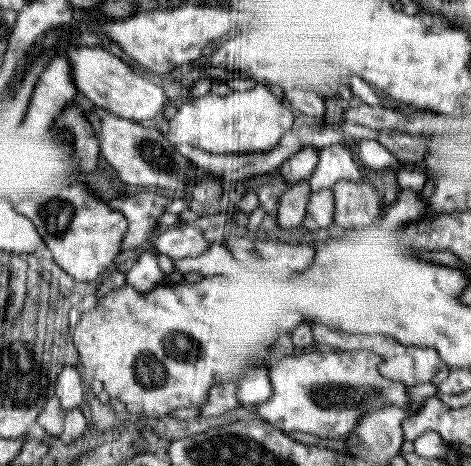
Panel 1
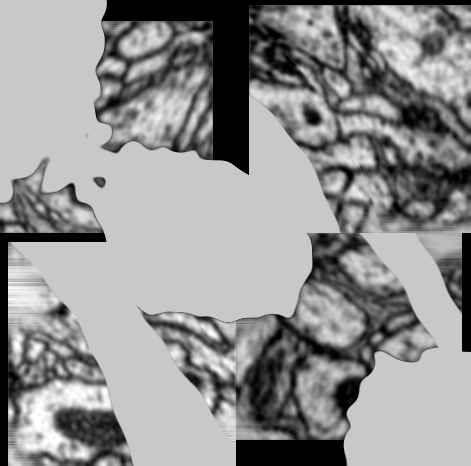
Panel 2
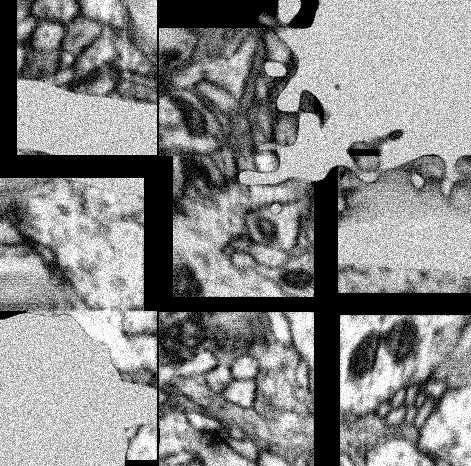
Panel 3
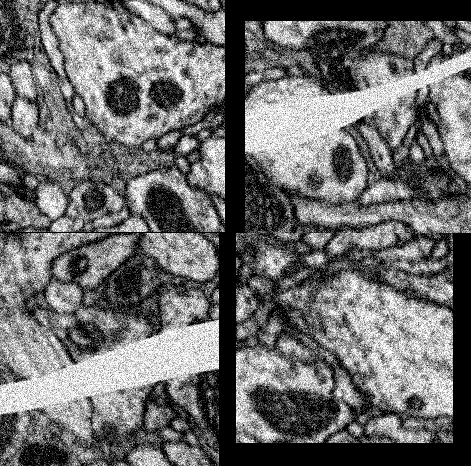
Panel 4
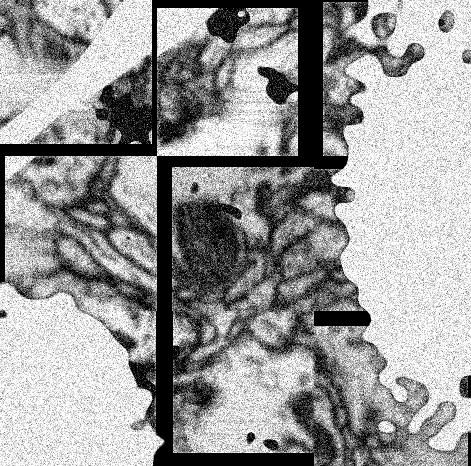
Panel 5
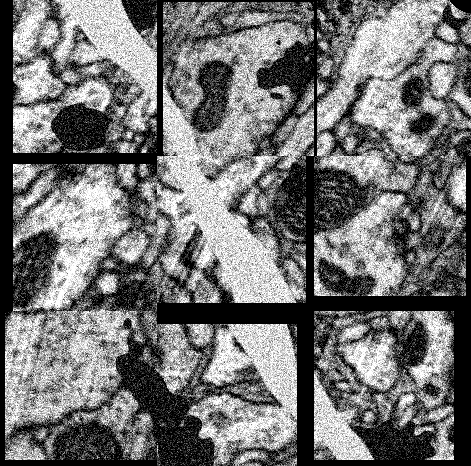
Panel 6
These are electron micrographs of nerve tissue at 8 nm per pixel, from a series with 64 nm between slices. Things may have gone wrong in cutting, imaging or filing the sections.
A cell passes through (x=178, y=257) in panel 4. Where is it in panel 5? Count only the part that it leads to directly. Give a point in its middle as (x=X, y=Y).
(x=74, y=10)

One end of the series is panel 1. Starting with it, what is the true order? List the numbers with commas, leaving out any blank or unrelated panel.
1, 2, 4, 3, 6, 5

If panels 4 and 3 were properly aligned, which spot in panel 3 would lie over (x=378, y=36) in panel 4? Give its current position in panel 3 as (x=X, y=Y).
(x=184, y=53)

